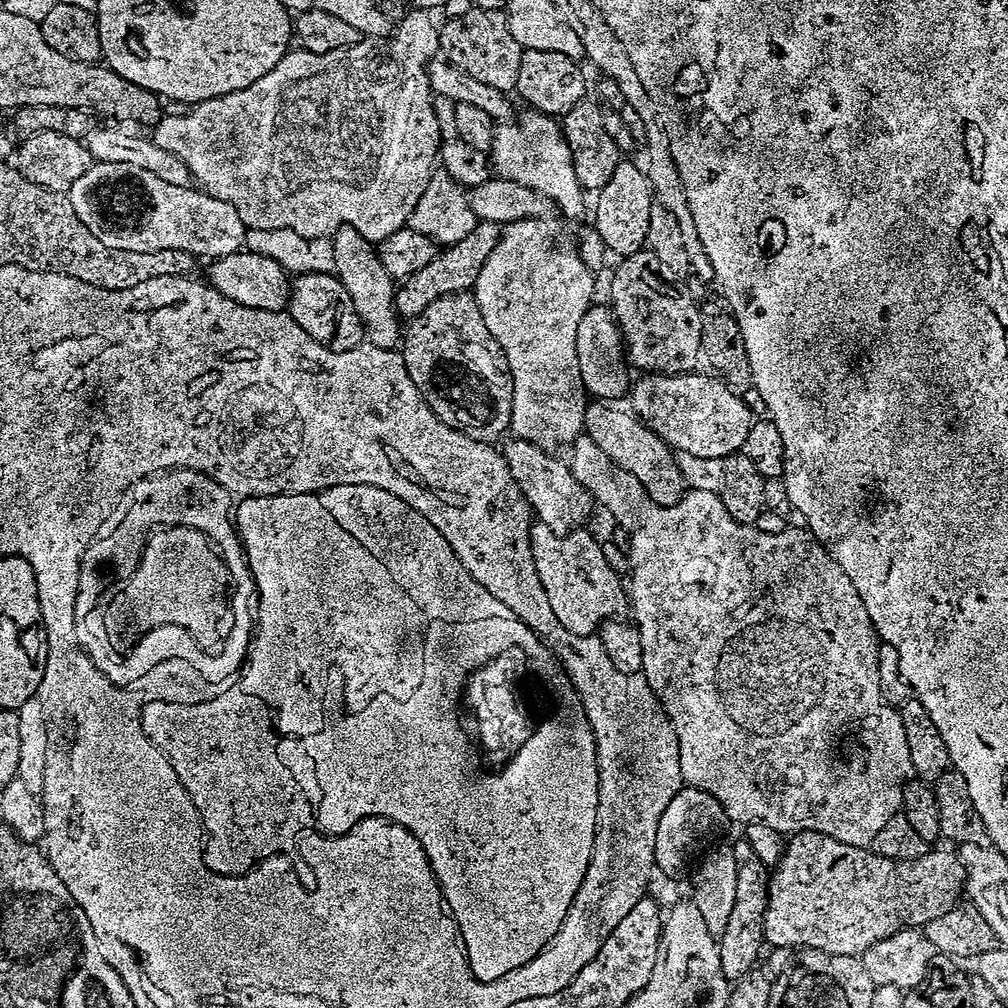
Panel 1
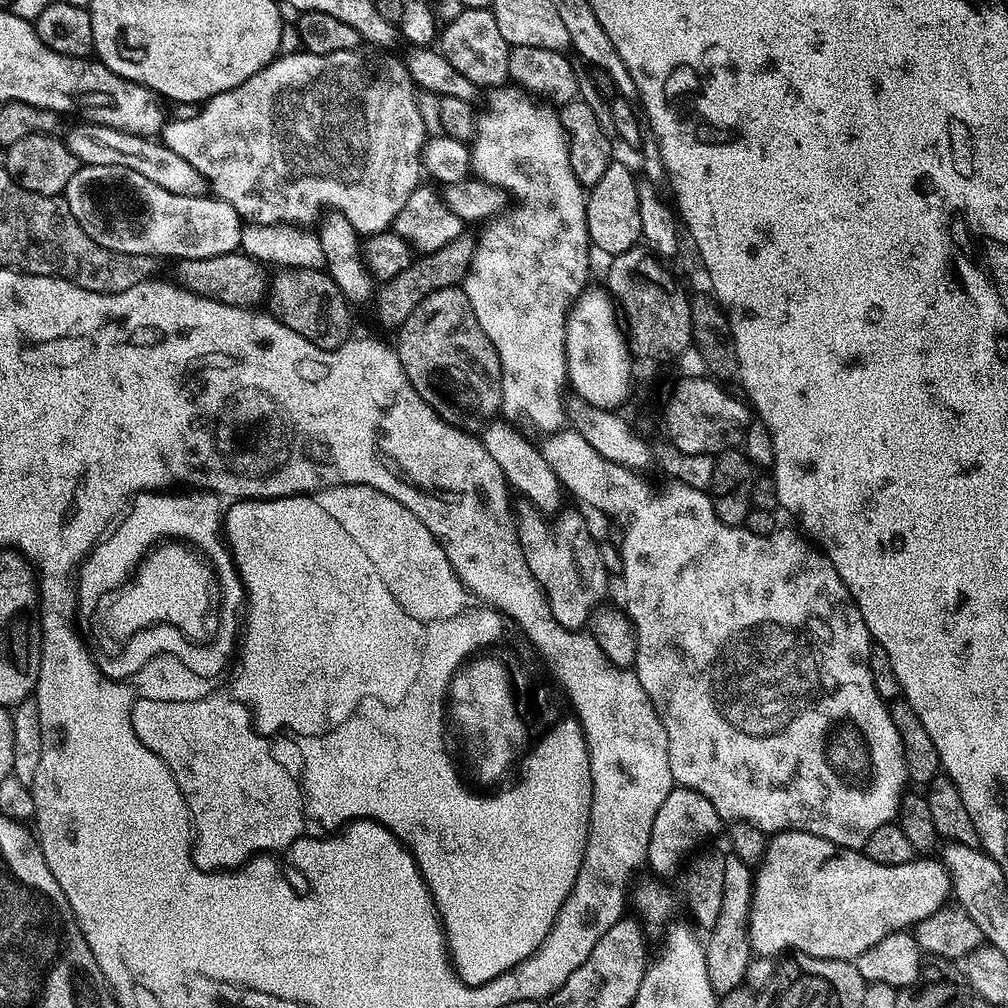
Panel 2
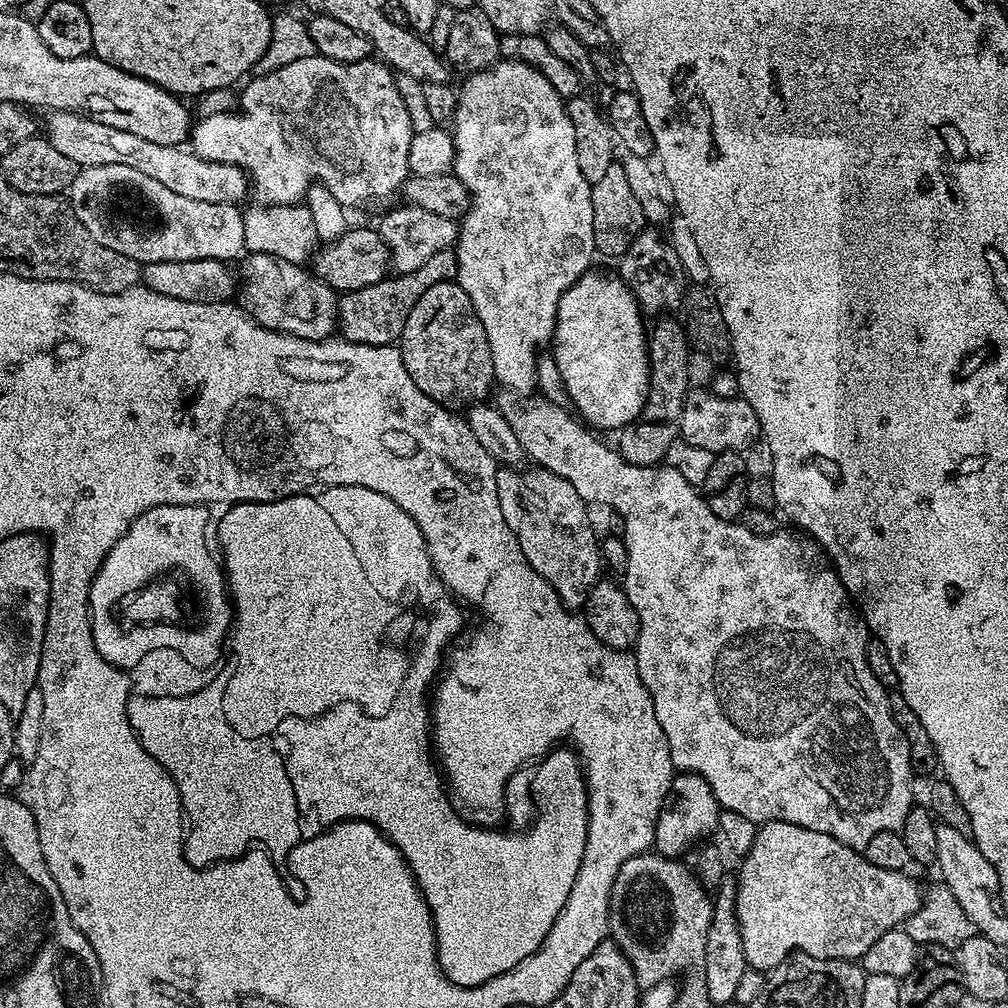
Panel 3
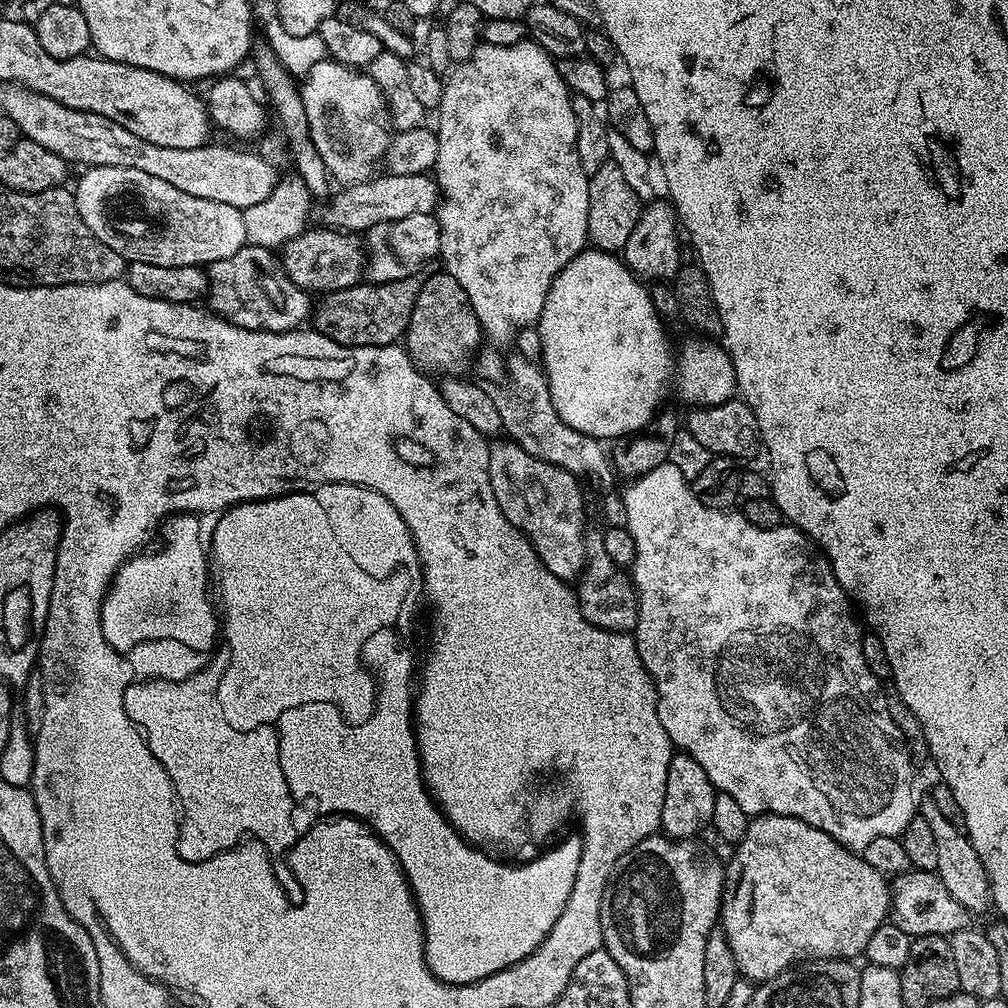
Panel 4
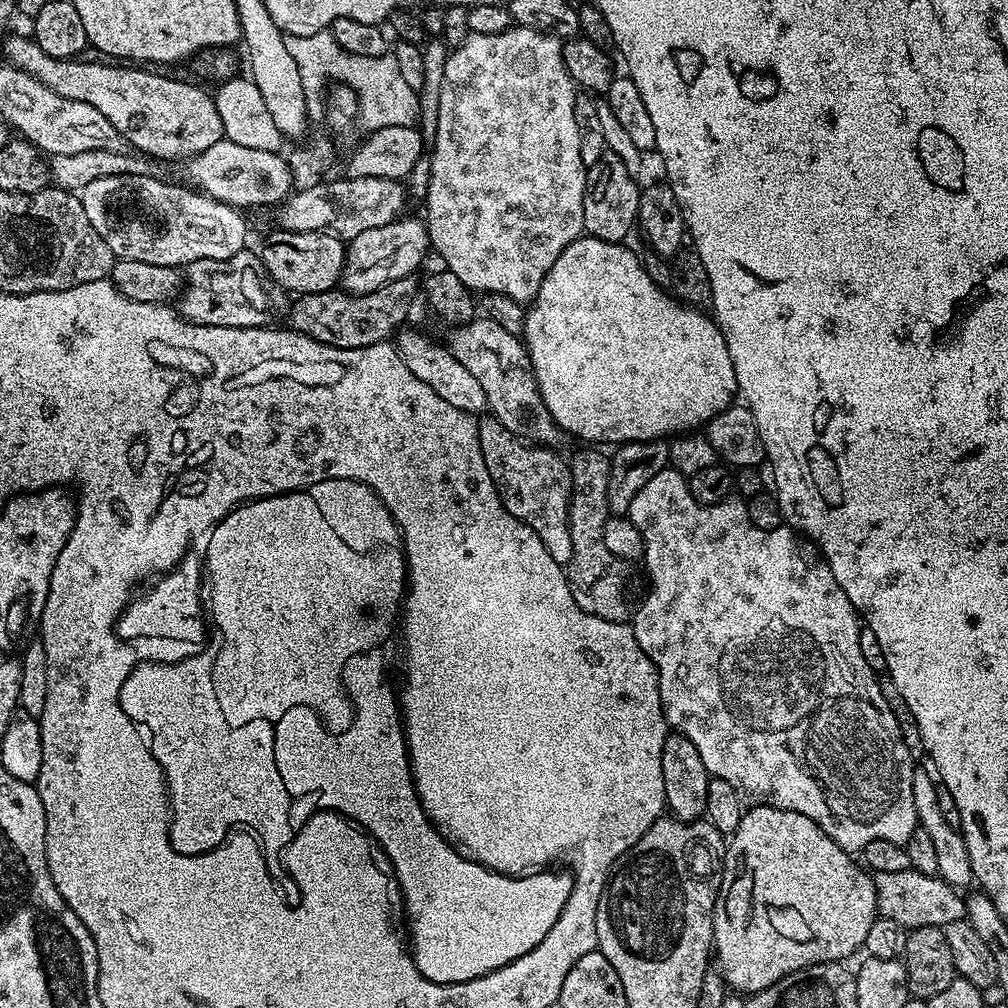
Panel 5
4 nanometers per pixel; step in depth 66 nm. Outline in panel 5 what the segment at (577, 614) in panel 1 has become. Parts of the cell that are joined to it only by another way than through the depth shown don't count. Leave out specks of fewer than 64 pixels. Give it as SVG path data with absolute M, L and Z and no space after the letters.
M491 414L485 415L483 419L479 421L482 458L486 458L486 470L490 470L490 478L504 503L504 509L514 518L518 518L520 523L530 526L534 534L538 534L538 538L542 538L542 546L550 550L550 558L554 558L554 562L568 565L574 550L568 521L572 502L572 469L569 461L563 460L551 447L533 446L529 441L521 440L513 432L506 430L506 426L502 426L502 422L498 422Z

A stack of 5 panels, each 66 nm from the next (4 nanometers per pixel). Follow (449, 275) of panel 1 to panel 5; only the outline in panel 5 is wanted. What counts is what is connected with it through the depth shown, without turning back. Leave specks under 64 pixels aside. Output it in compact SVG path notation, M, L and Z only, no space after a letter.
M415 275L398 278L370 294L352 295L343 290L330 292L305 292L290 304L291 331L301 332L311 340L329 344L335 348L365 348L391 341L401 328L409 323L412 299L418 296L418 280Z

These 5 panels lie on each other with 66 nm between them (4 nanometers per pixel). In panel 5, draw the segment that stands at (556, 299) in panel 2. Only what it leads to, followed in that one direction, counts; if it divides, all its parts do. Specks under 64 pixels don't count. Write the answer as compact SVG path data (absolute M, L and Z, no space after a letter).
M513 26L505 32L484 34L473 32L457 48L451 49L446 58L446 74L440 87L440 105L436 135L430 140L430 182L428 183L428 242L433 253L444 259L443 267L458 274L473 293L508 295L519 302L531 302L538 294L550 266L558 262L558 256L584 232L584 191L587 171L582 162L582 150L578 146L578 122L574 122L574 102L578 86L573 82L570 70L566 70L563 43L551 31Z

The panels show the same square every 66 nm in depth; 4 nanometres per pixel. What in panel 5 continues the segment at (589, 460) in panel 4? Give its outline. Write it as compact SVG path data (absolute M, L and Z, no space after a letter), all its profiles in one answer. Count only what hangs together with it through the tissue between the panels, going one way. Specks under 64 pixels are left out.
M492 318L476 319L469 319L461 323L464 324L461 328L453 330L450 347L454 358L458 358L458 362L478 378L482 390L486 390L487 411L521 440L536 446L556 446L562 433L550 410L546 410L523 339L504 330Z

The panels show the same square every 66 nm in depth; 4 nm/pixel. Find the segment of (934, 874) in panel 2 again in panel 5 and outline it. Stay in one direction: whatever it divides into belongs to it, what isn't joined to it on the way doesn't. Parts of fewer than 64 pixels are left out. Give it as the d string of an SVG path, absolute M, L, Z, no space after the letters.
M757 804L745 811L742 822L738 822L738 830L734 830L726 844L724 853L724 877L720 883L720 897L716 900L714 910L714 930L712 931L712 943L714 945L714 960L718 965L718 971L724 977L724 983L733 993L751 994L761 992L774 982L778 982L784 976L794 974L806 966L815 964L830 964L844 962L857 951L863 949L866 942L866 934L870 934L870 926L878 919L876 911L876 881L873 873L867 867L855 864L853 857L834 838L830 838L819 826L806 814L798 814L794 810L782 810L769 804Z

